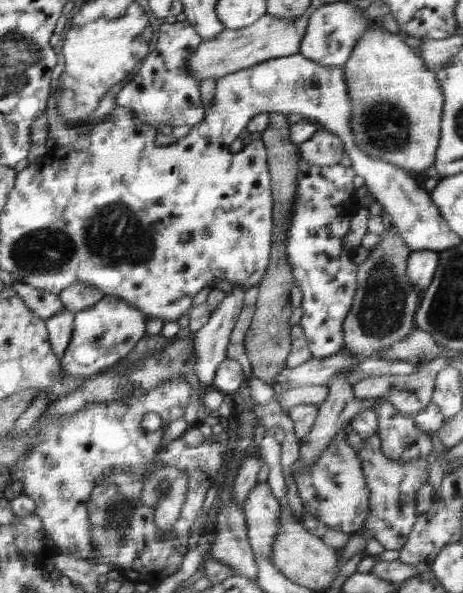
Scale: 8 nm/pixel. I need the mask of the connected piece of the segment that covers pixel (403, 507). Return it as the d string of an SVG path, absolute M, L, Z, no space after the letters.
M373 434L365 438L365 445L359 449L367 486L370 489L370 515L367 516L365 531L377 539L384 549L401 549L407 543L414 525L418 521L415 514L416 497L419 489L429 479L429 463L425 458L402 462L385 456L382 452L382 438Z

